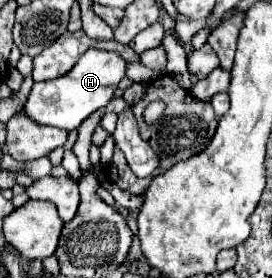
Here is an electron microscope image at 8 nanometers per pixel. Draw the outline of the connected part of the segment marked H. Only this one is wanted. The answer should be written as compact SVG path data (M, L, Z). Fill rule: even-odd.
M91 47L79 57L75 67L63 77L35 83L23 113L41 125L59 127L65 131L77 129L91 113L105 107L113 99L113 93L119 81L125 77L127 65L129 65L127 59L123 59L117 51L105 51L105 49Z

